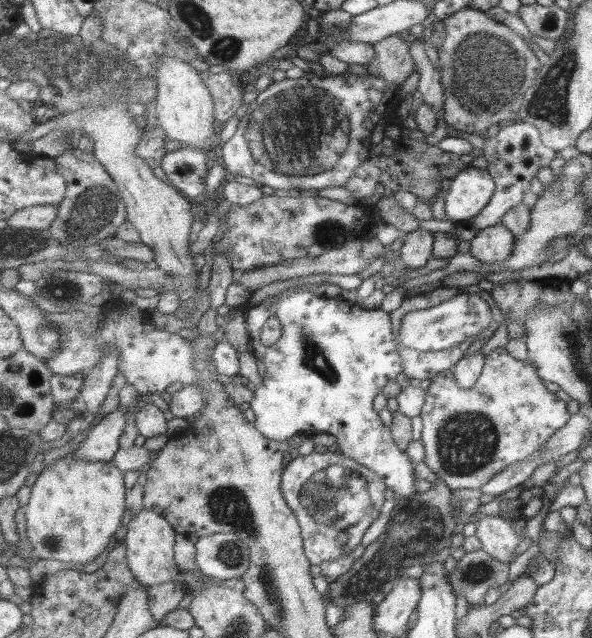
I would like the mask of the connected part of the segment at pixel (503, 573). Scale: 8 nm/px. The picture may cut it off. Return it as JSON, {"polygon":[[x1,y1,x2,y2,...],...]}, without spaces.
{"polygon":[[484,550,466,553,454,572,446,572,454,594,463,596,470,607,484,605,488,591,510,582,510,564]]}

